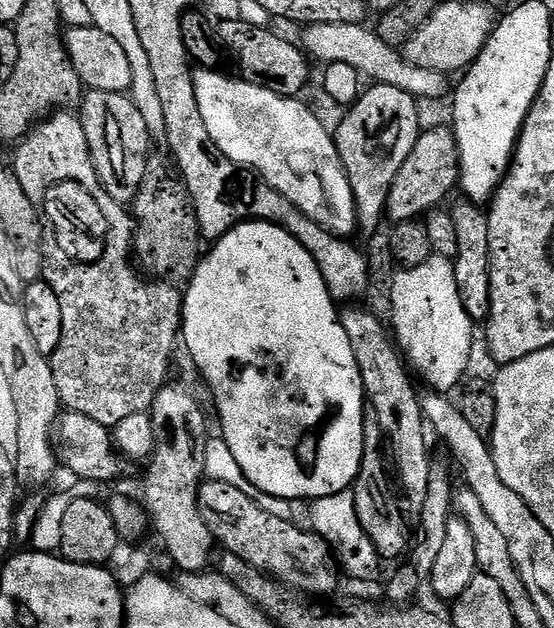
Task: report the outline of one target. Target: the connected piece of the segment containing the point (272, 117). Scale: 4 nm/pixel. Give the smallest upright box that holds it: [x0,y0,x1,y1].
[192,68,358,239]

